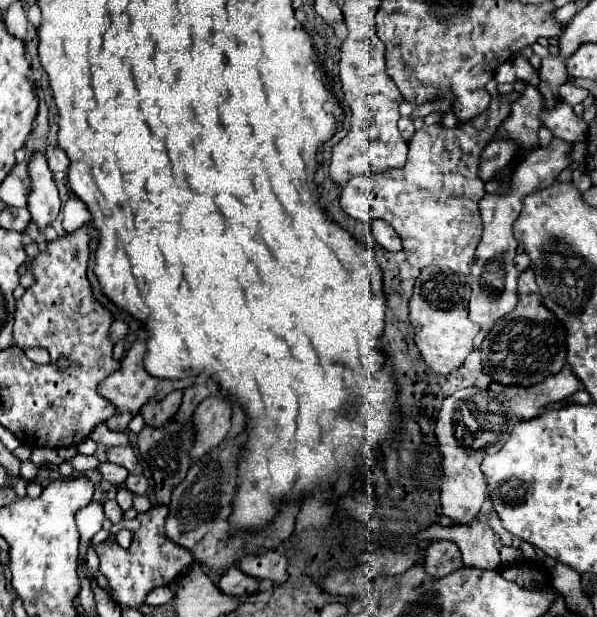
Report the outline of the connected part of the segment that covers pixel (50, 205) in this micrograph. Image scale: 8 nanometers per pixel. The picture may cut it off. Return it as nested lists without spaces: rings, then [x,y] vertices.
[[[41,153],[31,159],[29,163],[29,177],[31,177],[31,195],[29,195],[29,213],[31,219],[37,223],[39,233],[45,233],[47,227],[59,215],[59,193],[53,181],[53,173],[47,167],[47,161]]]

